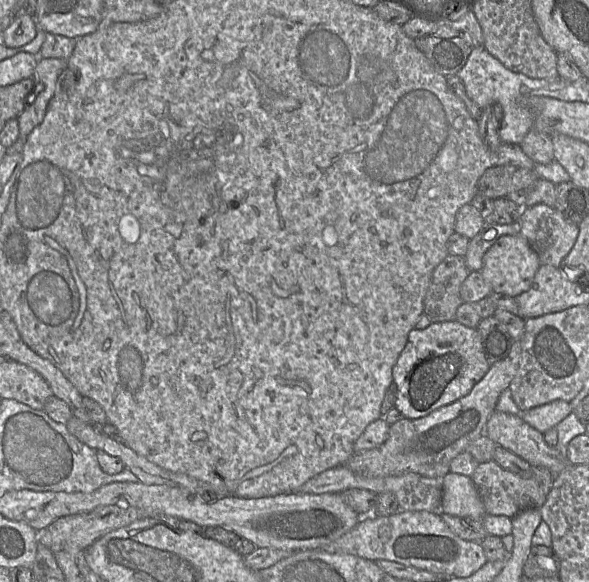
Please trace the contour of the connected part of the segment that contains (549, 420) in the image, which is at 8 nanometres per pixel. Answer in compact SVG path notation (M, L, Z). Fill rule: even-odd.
M555 400L527 411L520 410L520 418L542 434L554 428L571 412L569 402Z

